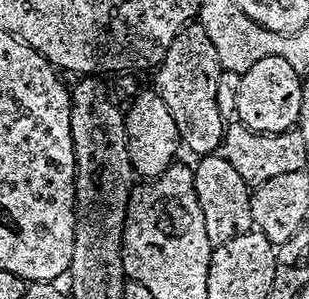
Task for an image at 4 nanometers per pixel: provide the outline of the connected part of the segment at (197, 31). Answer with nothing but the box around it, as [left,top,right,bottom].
[154,24,225,156]

